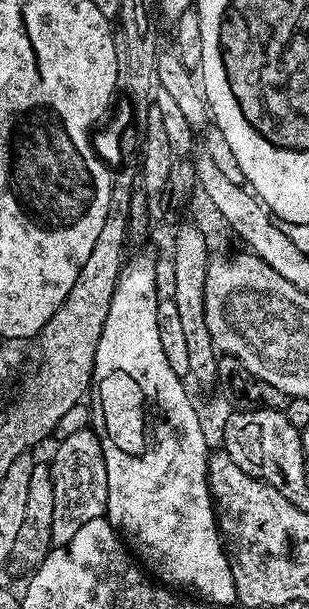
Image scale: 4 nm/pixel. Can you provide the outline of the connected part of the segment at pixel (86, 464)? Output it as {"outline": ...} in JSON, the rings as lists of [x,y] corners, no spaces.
{"outline":[[[86,428],[60,439],[53,454],[53,463],[47,466],[53,485],[53,542],[64,544],[87,524],[87,520],[102,517],[107,504],[107,470],[101,451],[101,439]]]}

